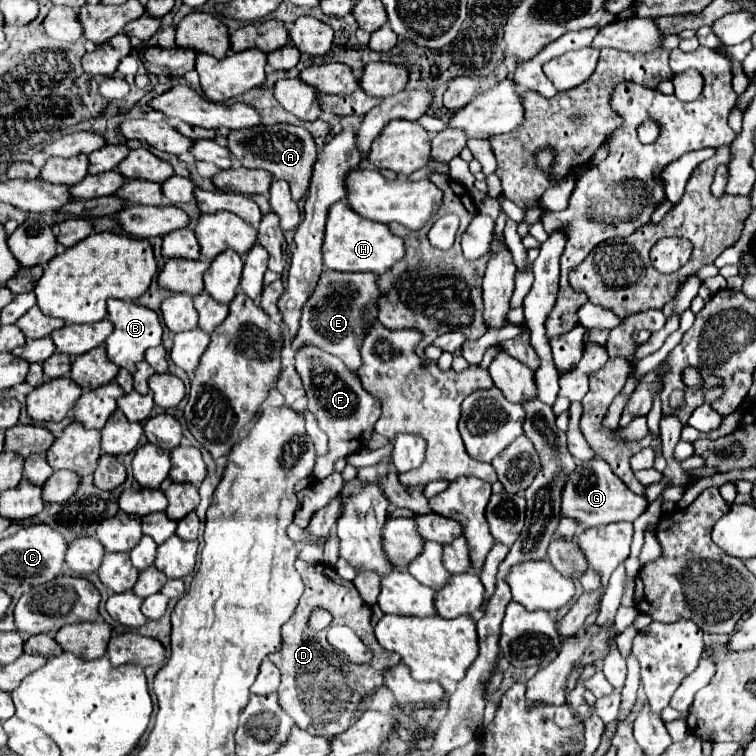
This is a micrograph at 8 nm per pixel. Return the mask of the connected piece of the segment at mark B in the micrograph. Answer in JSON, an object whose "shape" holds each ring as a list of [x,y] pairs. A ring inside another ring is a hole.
{"shape":[[[110,299],[108,301],[108,319],[114,323],[114,333],[110,335],[110,339],[106,339],[108,359],[114,365],[124,367],[130,373],[134,373],[136,371],[136,363],[144,359],[146,349],[158,347],[162,343],[162,325],[160,325],[160,319],[148,307],[136,305],[132,301],[118,301],[118,299]]]}

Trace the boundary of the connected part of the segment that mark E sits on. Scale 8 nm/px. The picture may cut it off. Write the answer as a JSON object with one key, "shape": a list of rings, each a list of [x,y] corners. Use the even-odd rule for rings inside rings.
{"shape":[[[330,269],[324,271],[314,295],[310,295],[306,307],[302,309],[300,329],[292,347],[298,349],[302,343],[316,343],[316,347],[338,355],[346,363],[346,367],[358,371],[358,363],[362,363],[358,347],[362,345],[362,335],[366,335],[370,321],[376,317],[378,311],[376,279],[378,277],[370,273],[340,273]]]}

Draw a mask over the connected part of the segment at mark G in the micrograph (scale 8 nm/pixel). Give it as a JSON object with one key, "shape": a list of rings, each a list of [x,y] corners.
{"shape":[[[590,459],[584,463],[578,463],[576,469],[568,475],[568,481],[562,489],[562,517],[572,517],[584,527],[596,527],[596,525],[608,525],[618,521],[634,521],[640,517],[640,513],[646,511],[646,499],[642,495],[632,493],[622,479],[618,479],[610,465],[604,459]]]}

